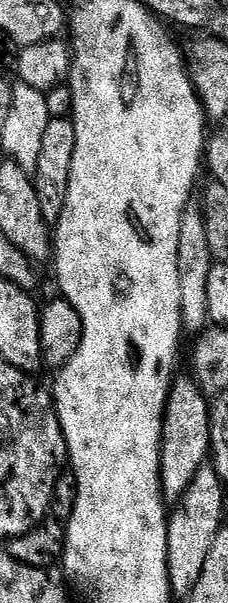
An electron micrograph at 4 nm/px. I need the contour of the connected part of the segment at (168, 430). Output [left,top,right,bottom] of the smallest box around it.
[160,374,212,505]

